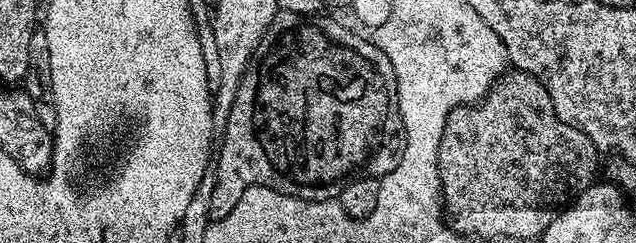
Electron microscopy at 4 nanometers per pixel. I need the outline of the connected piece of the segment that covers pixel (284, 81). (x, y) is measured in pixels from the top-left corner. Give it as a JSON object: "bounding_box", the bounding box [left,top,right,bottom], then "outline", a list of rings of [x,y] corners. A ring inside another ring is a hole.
{"bounding_box":[210,22,406,221],"outline":[[[314,22],[301,32],[294,24],[279,23],[277,27],[270,27],[264,34],[264,38],[258,43],[250,65],[242,75],[240,86],[236,90],[236,98],[232,102],[232,110],[228,114],[226,123],[220,132],[220,143],[216,148],[216,167],[213,169],[214,189],[212,190],[212,204],[210,206],[211,221],[224,218],[240,202],[244,190],[248,190],[253,184],[259,184],[265,188],[276,190],[280,194],[295,196],[301,200],[332,200],[338,197],[348,186],[351,180],[368,180],[386,176],[400,162],[406,145],[406,131],[398,105],[398,87],[396,86],[396,74],[392,70],[392,62],[378,49],[377,43],[361,40],[350,32],[338,28],[334,36],[329,36],[322,28],[317,28]]]}

